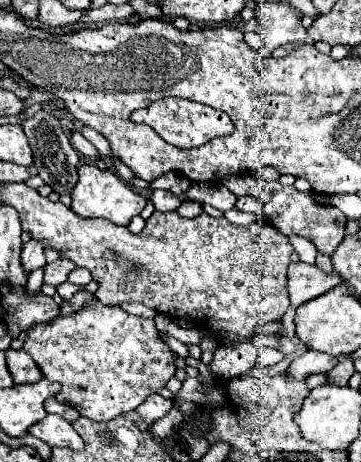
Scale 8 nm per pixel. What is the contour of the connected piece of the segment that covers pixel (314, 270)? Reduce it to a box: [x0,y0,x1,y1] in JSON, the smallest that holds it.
[289,263,343,307]

